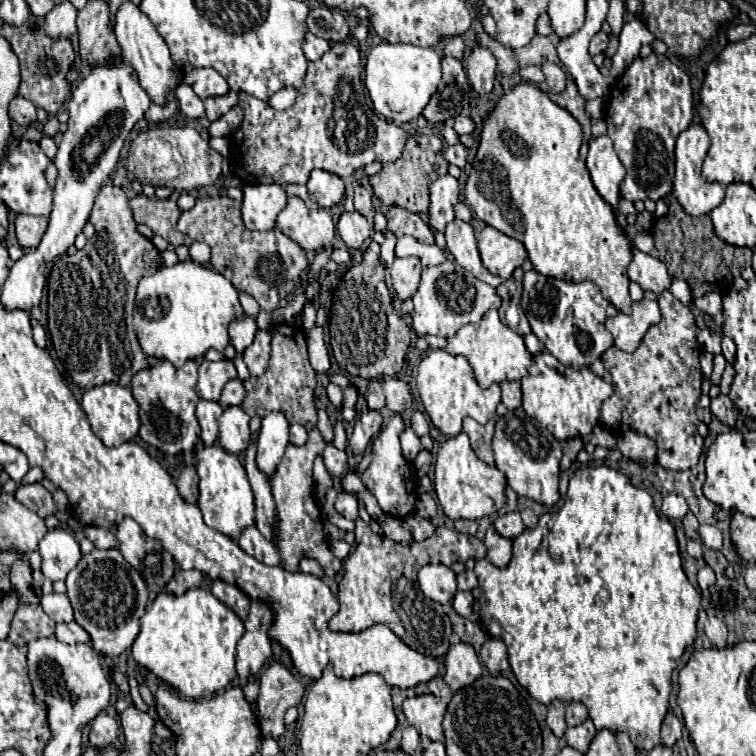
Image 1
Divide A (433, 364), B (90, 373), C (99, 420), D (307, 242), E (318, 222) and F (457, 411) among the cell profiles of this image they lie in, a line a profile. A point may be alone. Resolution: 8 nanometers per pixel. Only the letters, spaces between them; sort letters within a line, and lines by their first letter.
A F
B
C
D E

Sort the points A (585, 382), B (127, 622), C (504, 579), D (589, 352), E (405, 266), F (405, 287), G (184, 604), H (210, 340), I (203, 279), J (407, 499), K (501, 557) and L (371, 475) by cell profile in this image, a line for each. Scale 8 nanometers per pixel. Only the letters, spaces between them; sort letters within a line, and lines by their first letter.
A
B
C
D
E F
G
H I
J L
K

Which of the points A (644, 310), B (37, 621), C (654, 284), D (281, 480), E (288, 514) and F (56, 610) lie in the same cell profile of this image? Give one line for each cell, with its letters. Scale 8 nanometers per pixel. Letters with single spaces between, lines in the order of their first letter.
A
B
C
D E
F

